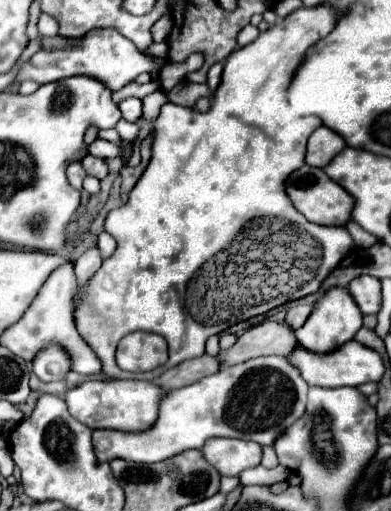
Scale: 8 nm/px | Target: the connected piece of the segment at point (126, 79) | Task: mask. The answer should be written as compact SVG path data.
M100 28L100 30L88 32L84 36L84 44L78 48L72 48L72 50L38 50L20 68L16 80L24 82L30 78L30 80L36 80L38 84L48 84L48 82L70 78L70 76L90 76L90 78L96 78L98 82L106 84L106 88L110 88L112 92L116 92L116 90L124 88L126 84L130 84L138 74L142 74L142 72L152 74L156 70L162 70L162 66L164 66L164 58L144 56L120 32L114 32L110 28Z

